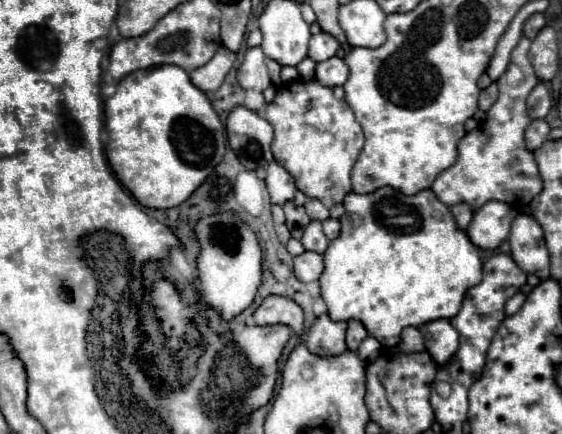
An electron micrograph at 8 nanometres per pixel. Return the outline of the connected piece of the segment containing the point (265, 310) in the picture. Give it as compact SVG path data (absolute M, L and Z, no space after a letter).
M266 297L256 309L254 321L256 325L288 325L294 333L298 333L298 337L304 335L304 313L292 299L286 297Z

